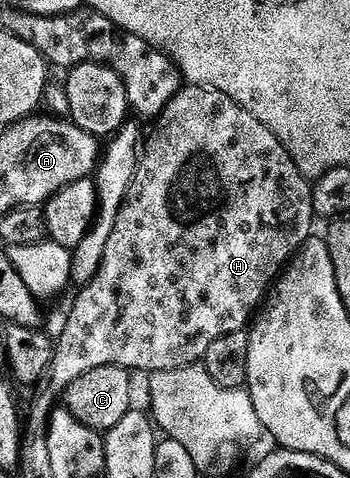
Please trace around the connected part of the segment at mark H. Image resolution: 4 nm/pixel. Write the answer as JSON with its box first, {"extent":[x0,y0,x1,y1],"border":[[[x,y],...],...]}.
{"extent":[36,85,316,403],"border":[[[193,85],[183,86],[173,100],[163,109],[160,118],[157,120],[158,132],[154,135],[154,144],[150,148],[141,152],[138,160],[138,172],[134,174],[134,184],[130,187],[129,193],[126,195],[126,201],[122,204],[122,208],[118,211],[118,216],[114,222],[112,229],[112,237],[108,237],[108,245],[104,249],[104,261],[100,265],[100,269],[96,273],[96,277],[88,286],[81,288],[74,299],[74,304],[70,307],[70,312],[66,315],[66,324],[62,327],[58,339],[56,335],[56,344],[54,346],[54,356],[50,362],[50,370],[48,378],[45,380],[43,391],[38,391],[36,398],[42,403],[56,403],[66,394],[66,390],[76,382],[80,377],[84,377],[84,373],[88,373],[92,369],[100,369],[101,367],[124,367],[131,373],[137,371],[146,371],[145,373],[153,373],[155,371],[167,371],[168,369],[184,369],[185,367],[193,367],[203,362],[210,354],[210,347],[216,341],[225,339],[227,335],[236,333],[237,331],[246,331],[251,326],[252,320],[259,314],[260,308],[263,306],[264,300],[267,298],[268,292],[271,290],[272,284],[281,276],[284,268],[289,264],[290,260],[297,255],[299,249],[308,242],[315,234],[314,223],[316,224],[316,216],[314,214],[314,189],[308,176],[298,168],[298,162],[294,160],[290,150],[278,139],[274,129],[268,125],[264,125],[260,121],[256,121],[256,117],[252,117],[252,113],[248,113],[248,109],[244,109],[236,101],[232,101],[232,97],[228,97],[219,91],[212,91],[208,87],[195,87]]]}

